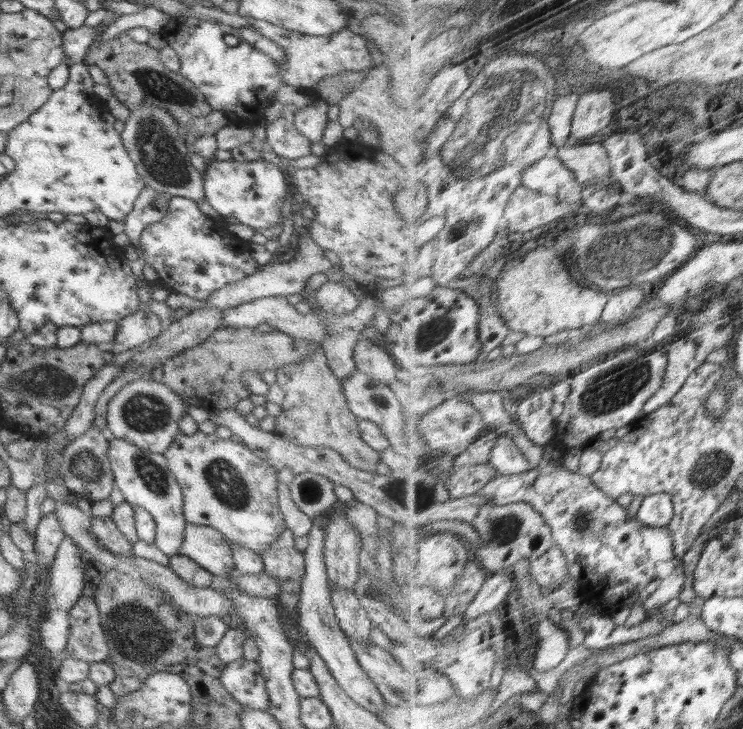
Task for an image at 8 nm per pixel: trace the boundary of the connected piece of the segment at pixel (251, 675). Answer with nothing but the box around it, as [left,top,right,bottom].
[220,657,269,710]

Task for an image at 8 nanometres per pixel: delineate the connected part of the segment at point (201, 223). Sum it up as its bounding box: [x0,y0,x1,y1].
[140,197,260,300]

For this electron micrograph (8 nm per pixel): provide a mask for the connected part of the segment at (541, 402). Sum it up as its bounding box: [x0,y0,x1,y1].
[517,386,558,446]

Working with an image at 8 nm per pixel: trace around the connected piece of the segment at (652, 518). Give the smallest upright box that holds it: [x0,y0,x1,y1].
[638,493,675,527]

